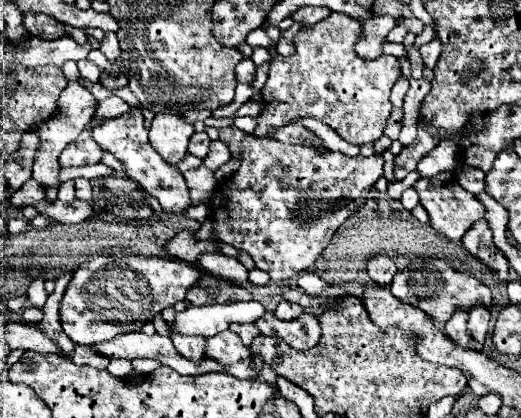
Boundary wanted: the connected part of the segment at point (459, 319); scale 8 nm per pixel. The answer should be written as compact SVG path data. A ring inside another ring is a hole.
M456 311L450 321L446 321L446 335L460 347L466 347L472 341L472 335L466 327L468 313L466 311Z

